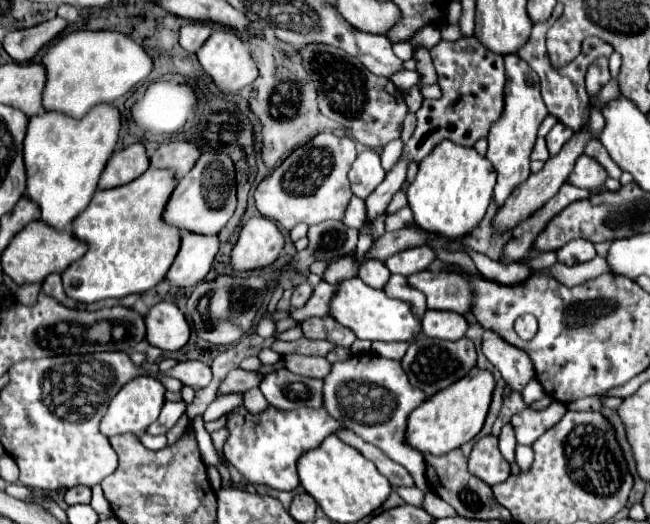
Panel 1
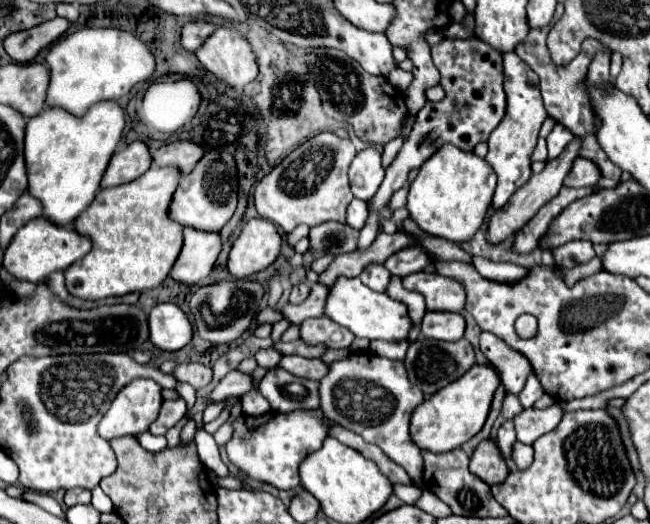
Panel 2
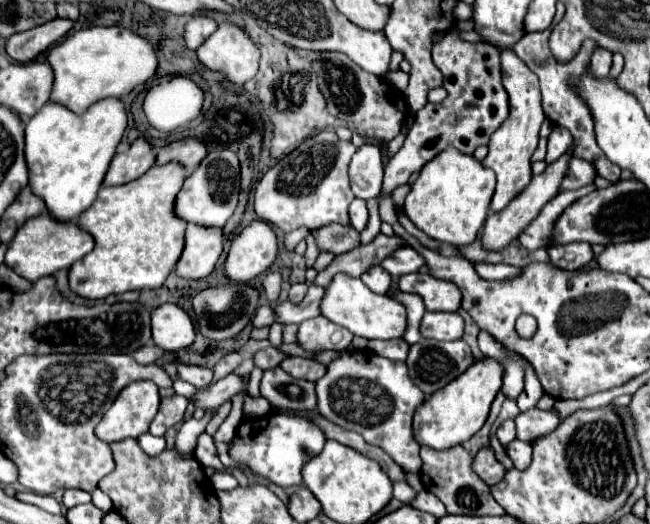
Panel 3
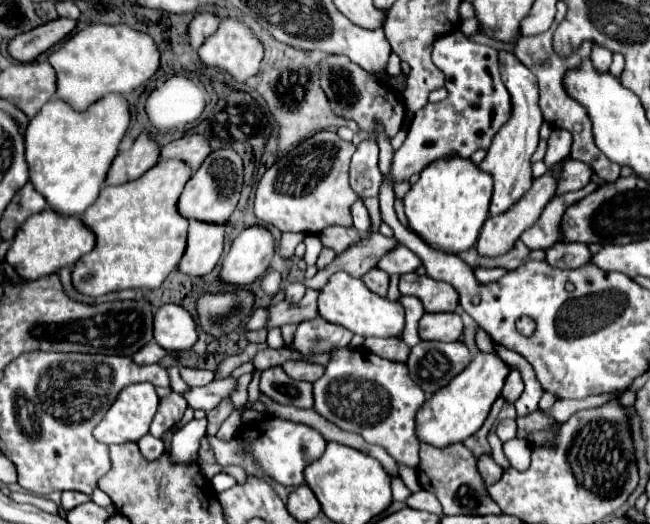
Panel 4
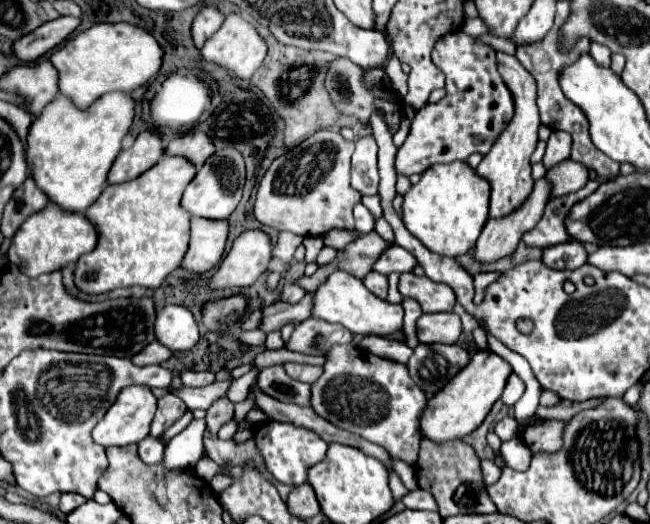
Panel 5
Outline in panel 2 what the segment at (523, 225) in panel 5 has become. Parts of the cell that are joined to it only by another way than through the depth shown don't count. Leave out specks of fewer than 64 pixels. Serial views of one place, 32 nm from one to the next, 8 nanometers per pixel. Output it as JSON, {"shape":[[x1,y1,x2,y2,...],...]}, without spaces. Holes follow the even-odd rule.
{"shape":[[574,138,556,160,548,160,546,168,540,174,532,174,530,180,524,186,520,186,518,192,512,194,512,198,506,202,506,206,492,214,490,226,488,226,488,240,490,242,502,242,506,236,514,236,516,228,522,228,522,224,526,224,548,200,552,200,556,196,556,192,562,188,562,182,572,168,572,160,576,160,580,154,580,144,582,144,582,140]]}

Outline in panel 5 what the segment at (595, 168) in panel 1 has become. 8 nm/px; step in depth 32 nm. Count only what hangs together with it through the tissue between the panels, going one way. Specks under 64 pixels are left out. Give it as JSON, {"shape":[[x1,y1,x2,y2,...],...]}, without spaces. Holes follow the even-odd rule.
{"shape":[[564,160,552,170,546,172,546,176,552,180,552,196,564,196,568,192,580,190,590,180,590,170,574,160]]}

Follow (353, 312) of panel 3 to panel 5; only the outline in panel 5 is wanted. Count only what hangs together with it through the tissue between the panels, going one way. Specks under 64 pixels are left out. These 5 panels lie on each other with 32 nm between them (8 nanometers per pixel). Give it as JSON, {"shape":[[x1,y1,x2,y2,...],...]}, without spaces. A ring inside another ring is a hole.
{"shape":[[334,272,324,286,320,286,314,294,314,316,332,324,342,324,352,334,360,336,390,336,402,330,404,308,400,304,390,304,388,300,372,294,362,280,354,278,348,272]]}

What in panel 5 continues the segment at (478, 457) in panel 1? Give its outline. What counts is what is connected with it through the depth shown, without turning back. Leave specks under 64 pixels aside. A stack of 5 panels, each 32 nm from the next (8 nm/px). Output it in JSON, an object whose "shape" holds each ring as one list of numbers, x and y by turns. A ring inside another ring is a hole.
{"shape":[[482,460,480,468,482,468,482,476,484,476,486,484,494,484,502,474,502,468,498,468,492,460]]}

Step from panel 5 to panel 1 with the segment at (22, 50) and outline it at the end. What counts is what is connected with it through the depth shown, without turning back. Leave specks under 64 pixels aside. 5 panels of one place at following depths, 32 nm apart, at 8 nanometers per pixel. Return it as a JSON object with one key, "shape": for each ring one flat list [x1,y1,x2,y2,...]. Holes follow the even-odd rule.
{"shape":[[54,18,32,28,8,32,2,40,2,46,14,62,30,62,42,46,46,46,66,28,66,24,68,22,62,18]]}

